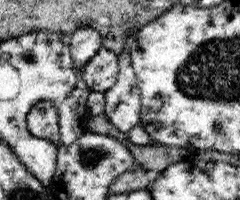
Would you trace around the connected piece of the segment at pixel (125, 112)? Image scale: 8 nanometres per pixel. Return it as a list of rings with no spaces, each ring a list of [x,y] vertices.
[[[129,43],[118,56],[119,73],[117,81],[105,94],[104,114],[111,125],[115,126],[123,135],[132,127],[139,126],[141,121],[141,97],[137,85],[135,70],[131,67]]]

